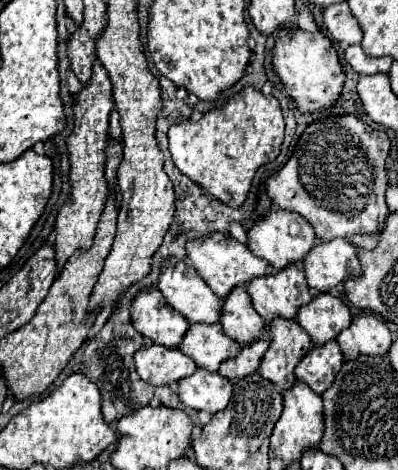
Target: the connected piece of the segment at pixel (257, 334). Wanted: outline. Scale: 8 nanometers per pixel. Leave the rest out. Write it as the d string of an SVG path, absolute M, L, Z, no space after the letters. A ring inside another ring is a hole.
M236 286L228 298L224 298L224 310L220 316L220 324L224 334L240 344L254 342L262 338L266 322L256 314L252 300L246 292L246 286Z

